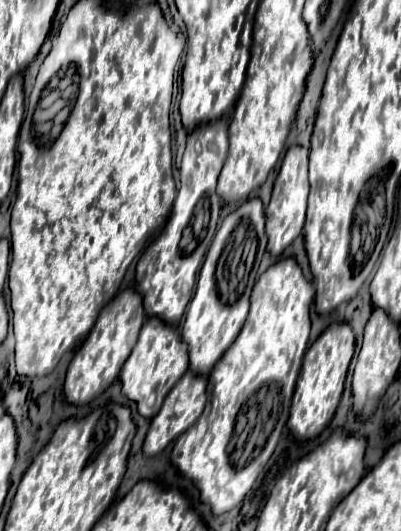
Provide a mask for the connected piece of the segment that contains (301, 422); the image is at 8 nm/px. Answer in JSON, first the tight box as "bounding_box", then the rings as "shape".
{"bounding_box":[287,324,355,442],"shape":[[[331,324],[319,336],[319,340],[307,350],[303,358],[301,374],[297,378],[297,386],[291,402],[291,414],[287,420],[287,428],[297,440],[305,442],[317,438],[331,422],[343,394],[347,368],[353,358],[353,352],[355,352],[355,334],[349,324]]]}

